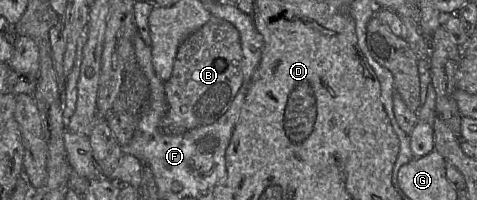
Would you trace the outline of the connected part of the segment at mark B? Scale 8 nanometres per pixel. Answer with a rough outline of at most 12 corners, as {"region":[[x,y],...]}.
{"region":[[212,16],[180,45],[162,132],[217,121],[243,85],[240,33]]}

